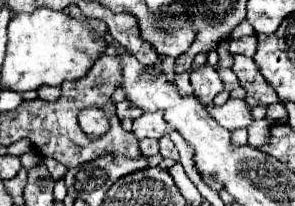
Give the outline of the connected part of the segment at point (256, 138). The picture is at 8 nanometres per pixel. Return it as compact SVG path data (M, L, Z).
M263 118L263 120L255 120L249 128L249 144L255 146L255 148L261 148L265 142L269 142L269 122Z

